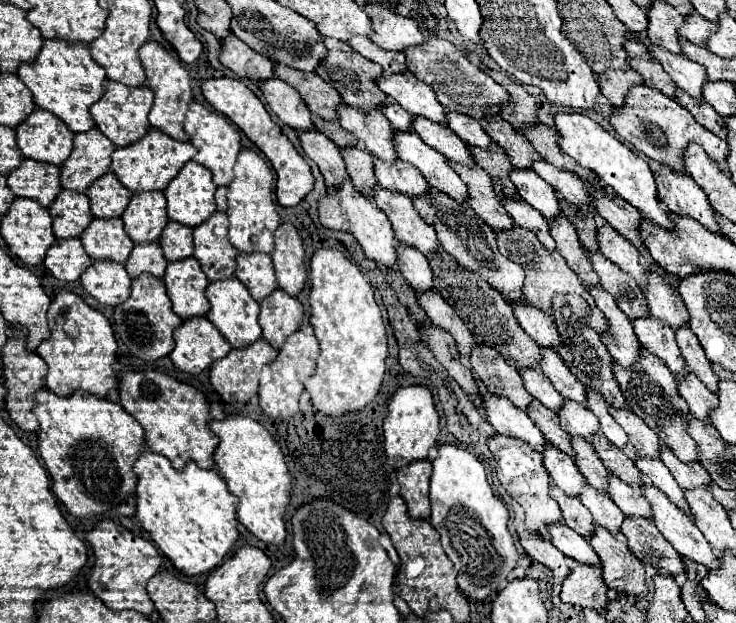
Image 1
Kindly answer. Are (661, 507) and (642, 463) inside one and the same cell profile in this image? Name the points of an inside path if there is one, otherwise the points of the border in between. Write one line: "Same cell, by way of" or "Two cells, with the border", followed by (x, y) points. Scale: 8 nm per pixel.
Two cells, with the border (646, 483), (661, 489), (676, 507), (689, 514)

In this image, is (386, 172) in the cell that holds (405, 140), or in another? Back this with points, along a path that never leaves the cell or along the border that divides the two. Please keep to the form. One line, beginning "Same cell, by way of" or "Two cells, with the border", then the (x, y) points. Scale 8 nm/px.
Two cells, with the border (397, 158), (401, 159), (402, 161), (411, 163), (414, 167), (416, 167), (416, 169), (420, 171), (420, 173), (428, 180), (428, 183), (431, 186)

